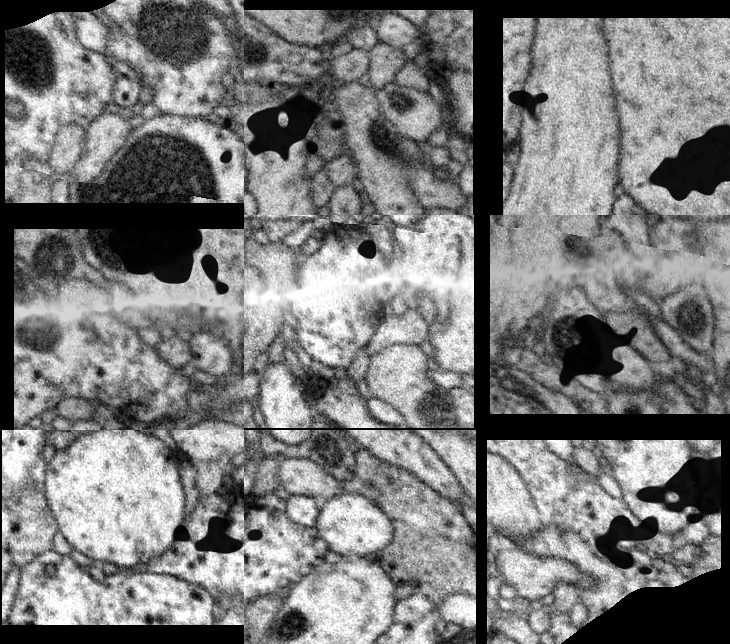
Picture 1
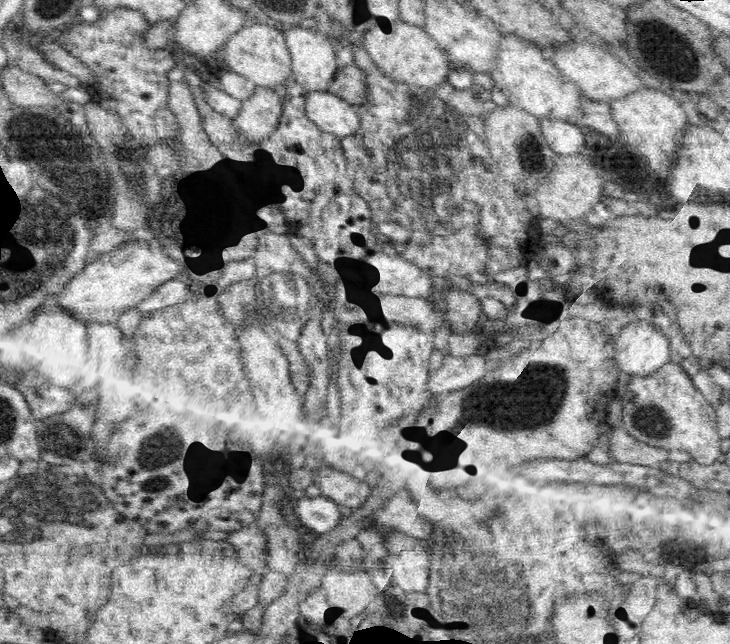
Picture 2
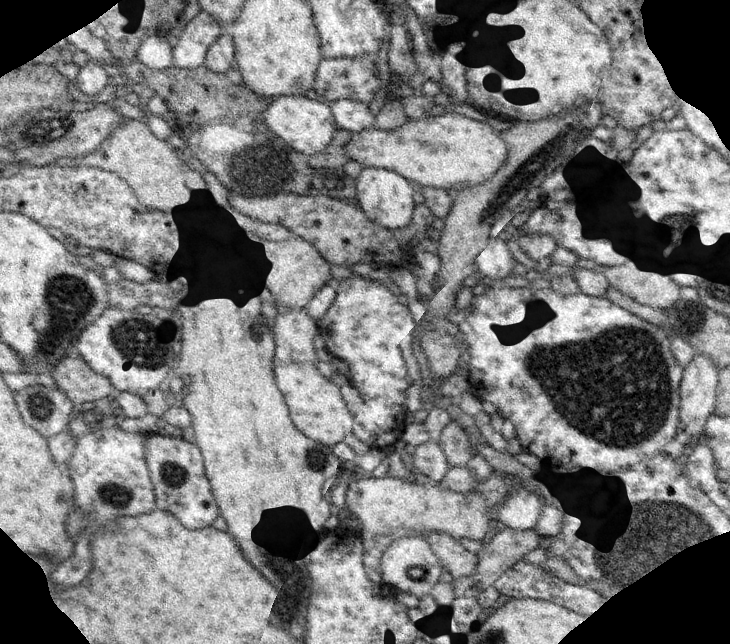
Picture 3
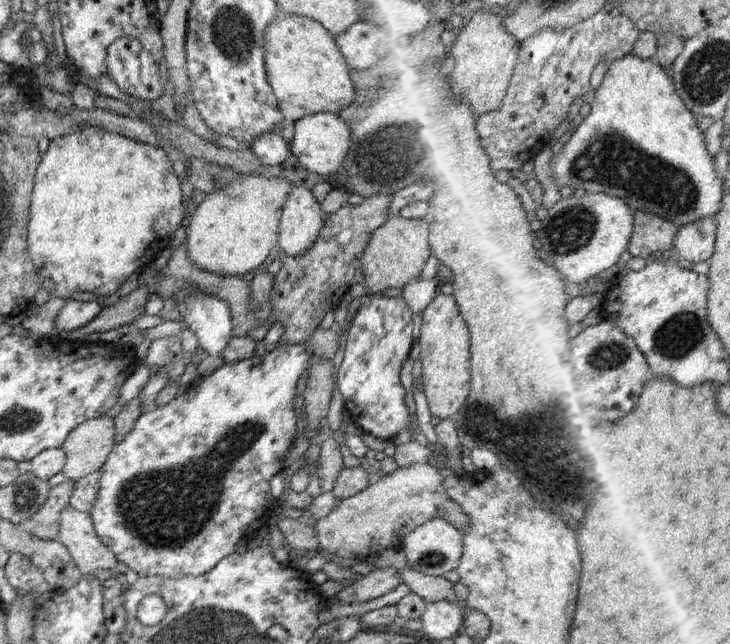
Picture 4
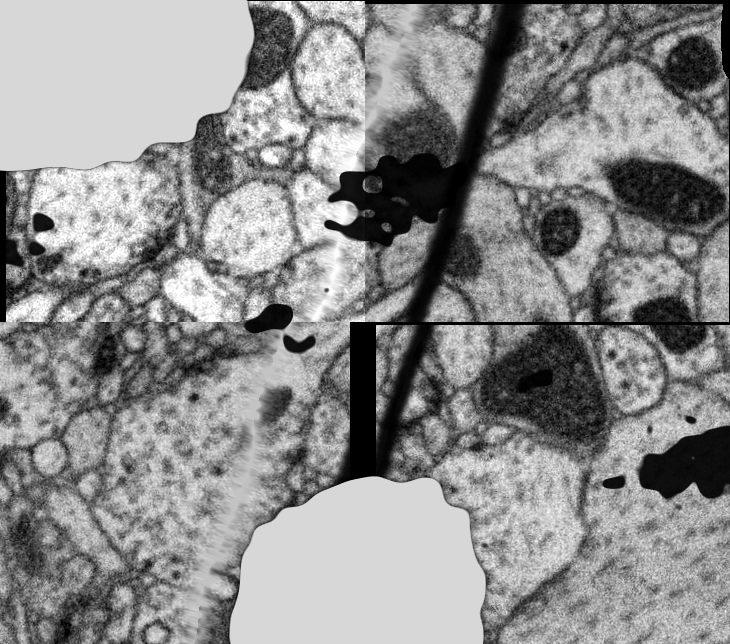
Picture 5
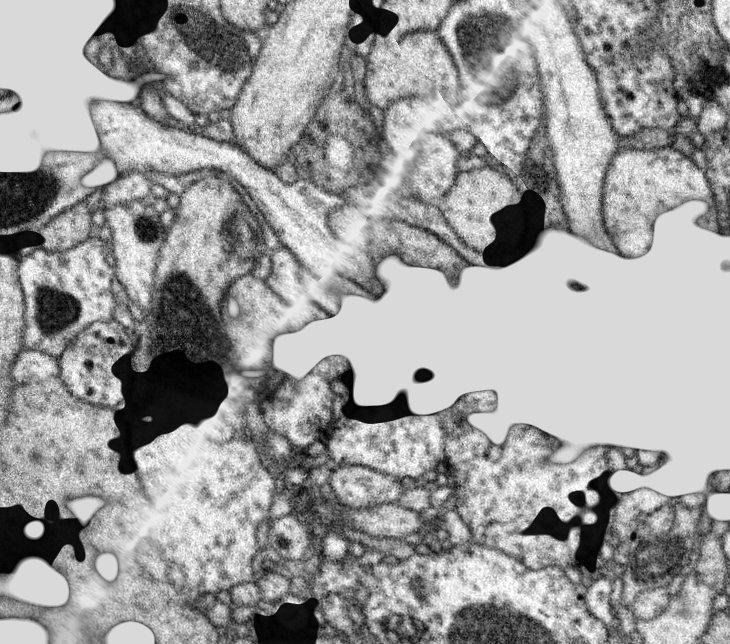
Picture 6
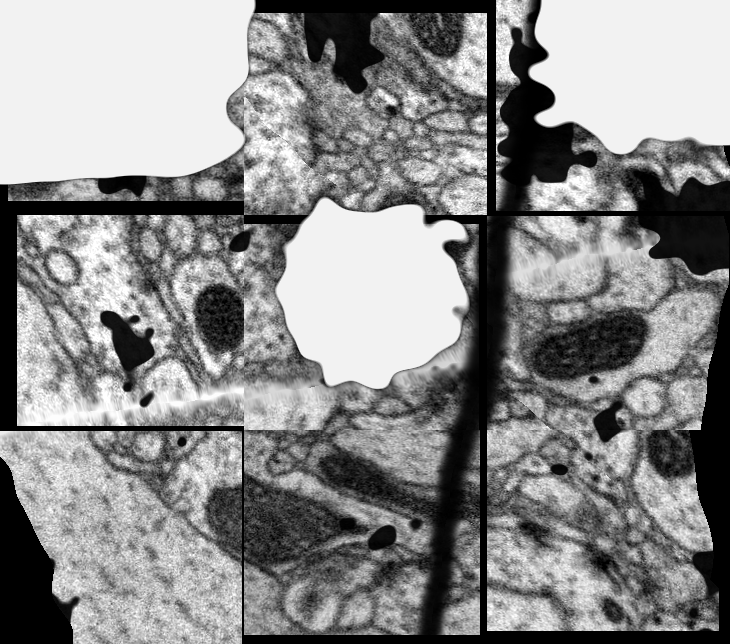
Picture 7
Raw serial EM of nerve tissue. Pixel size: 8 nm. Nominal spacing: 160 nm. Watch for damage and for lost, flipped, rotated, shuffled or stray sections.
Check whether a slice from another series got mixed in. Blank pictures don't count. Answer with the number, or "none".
2

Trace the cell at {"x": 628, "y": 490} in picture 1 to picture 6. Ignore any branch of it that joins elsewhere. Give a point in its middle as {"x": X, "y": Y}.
{"x": 531, "y": 480}

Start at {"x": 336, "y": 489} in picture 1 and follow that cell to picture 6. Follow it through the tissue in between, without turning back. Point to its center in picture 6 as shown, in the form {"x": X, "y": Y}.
{"x": 482, "y": 208}

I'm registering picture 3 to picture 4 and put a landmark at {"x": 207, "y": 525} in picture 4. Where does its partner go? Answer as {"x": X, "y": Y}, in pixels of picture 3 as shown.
{"x": 582, "y": 427}

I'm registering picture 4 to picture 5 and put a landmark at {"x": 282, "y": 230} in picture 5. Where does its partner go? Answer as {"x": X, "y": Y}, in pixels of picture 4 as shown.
{"x": 270, "y": 222}

